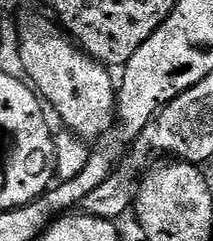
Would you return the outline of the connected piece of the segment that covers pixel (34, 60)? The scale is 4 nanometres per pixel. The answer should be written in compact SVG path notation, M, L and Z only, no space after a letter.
M28 18L20 30L20 66L23 77L34 87L37 95L50 107L51 113L64 121L65 131L72 131L83 140L100 138L112 127L118 117L116 99L118 97L117 79L112 79L113 71L101 62L95 62L89 54L85 54L67 33L55 21L47 22L44 18Z

